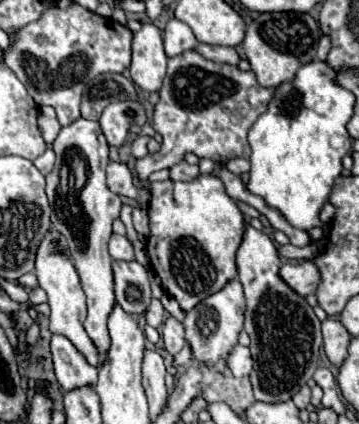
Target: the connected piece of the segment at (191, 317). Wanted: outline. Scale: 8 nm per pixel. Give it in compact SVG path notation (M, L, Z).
M237 278L229 280L219 292L211 294L203 302L199 302L191 312L187 312L183 326L185 326L185 340L193 348L193 358L203 362L205 366L213 366L217 372L225 370L225 356L237 344L239 332L243 330L243 312L245 312L245 298L243 288Z

